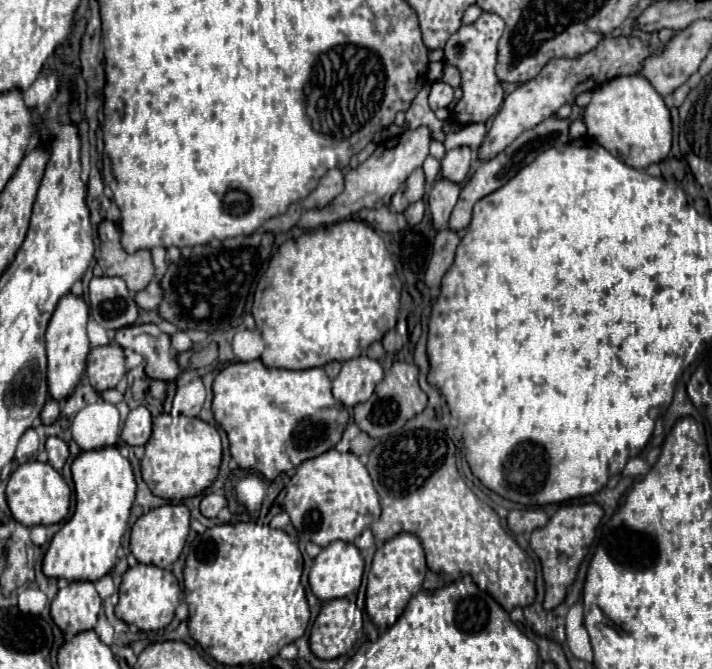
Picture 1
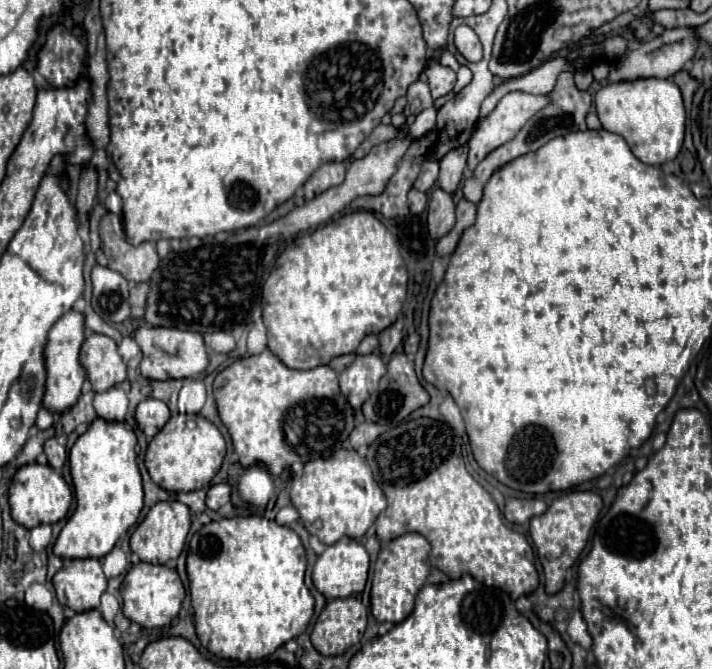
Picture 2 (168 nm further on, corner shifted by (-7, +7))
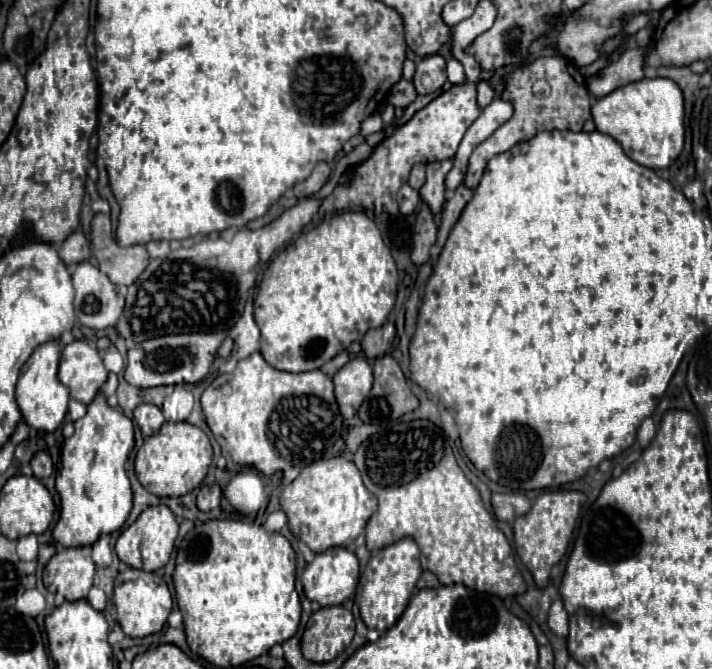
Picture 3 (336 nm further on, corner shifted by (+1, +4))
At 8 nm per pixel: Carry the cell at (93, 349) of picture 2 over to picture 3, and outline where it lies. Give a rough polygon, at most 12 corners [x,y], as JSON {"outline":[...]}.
{"outline":[[87,341],[63,347],[59,379],[89,405],[109,373]]}

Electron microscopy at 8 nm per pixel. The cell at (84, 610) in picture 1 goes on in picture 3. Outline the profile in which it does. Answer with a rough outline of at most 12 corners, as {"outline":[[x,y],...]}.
{"outline":[[91,547],[61,549],[43,571],[49,593],[87,599]]}

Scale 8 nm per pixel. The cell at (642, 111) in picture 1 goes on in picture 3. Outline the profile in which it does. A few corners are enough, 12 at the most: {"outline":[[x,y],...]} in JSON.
{"outline":[[641,79],[597,99],[597,131],[635,163],[683,149],[683,95]]}

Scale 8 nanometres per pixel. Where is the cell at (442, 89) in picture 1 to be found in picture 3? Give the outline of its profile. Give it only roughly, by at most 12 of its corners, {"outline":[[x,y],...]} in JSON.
{"outline":[[423,57],[413,83],[419,95],[439,91],[445,81],[445,59]]}

